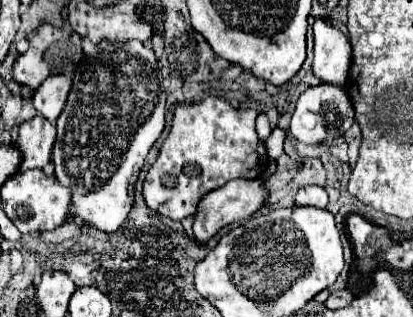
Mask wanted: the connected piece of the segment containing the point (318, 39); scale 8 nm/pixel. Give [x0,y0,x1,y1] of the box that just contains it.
[312,18,350,86]

